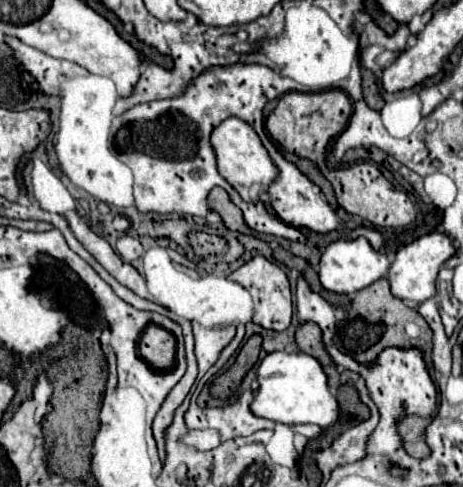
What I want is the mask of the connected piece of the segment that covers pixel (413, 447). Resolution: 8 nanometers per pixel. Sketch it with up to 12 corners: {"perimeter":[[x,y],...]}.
{"perimeter":[[404,416],[396,428],[412,458],[426,458],[430,418]]}

